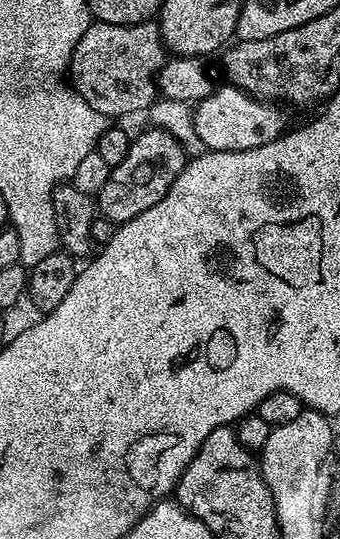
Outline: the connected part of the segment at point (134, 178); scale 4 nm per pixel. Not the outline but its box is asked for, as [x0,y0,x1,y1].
[96,129,188,225]

